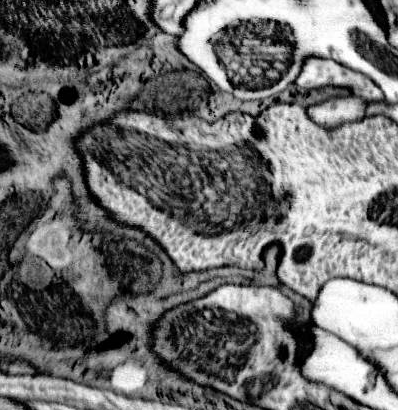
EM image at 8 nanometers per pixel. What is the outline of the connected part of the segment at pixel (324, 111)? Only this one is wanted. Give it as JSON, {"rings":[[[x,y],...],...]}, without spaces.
{"rings":[[[351,94],[345,98],[331,98],[323,104],[311,106],[307,108],[307,114],[321,126],[335,126],[339,122],[351,122],[355,118],[361,118],[365,114],[365,108],[367,102],[353,98]]]}

